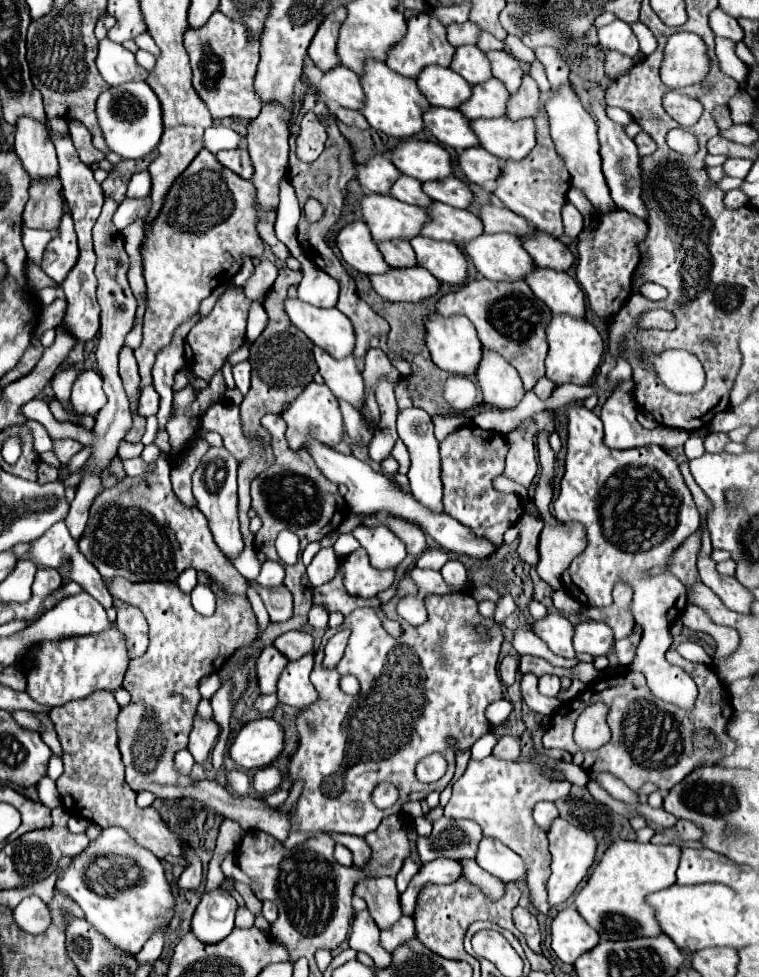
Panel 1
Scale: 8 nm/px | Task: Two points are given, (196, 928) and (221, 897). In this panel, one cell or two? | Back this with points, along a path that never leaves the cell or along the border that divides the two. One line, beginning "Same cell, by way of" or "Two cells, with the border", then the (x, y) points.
Same cell, by way of (203, 914)

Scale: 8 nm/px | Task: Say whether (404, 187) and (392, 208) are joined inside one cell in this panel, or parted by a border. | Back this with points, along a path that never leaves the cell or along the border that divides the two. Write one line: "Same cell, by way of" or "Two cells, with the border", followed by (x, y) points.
Two cells, with the border (391, 195), (397, 198), (397, 200), (400, 200), (401, 202), (406, 202), (410, 205), (420, 206), (421, 208), (428, 210)

